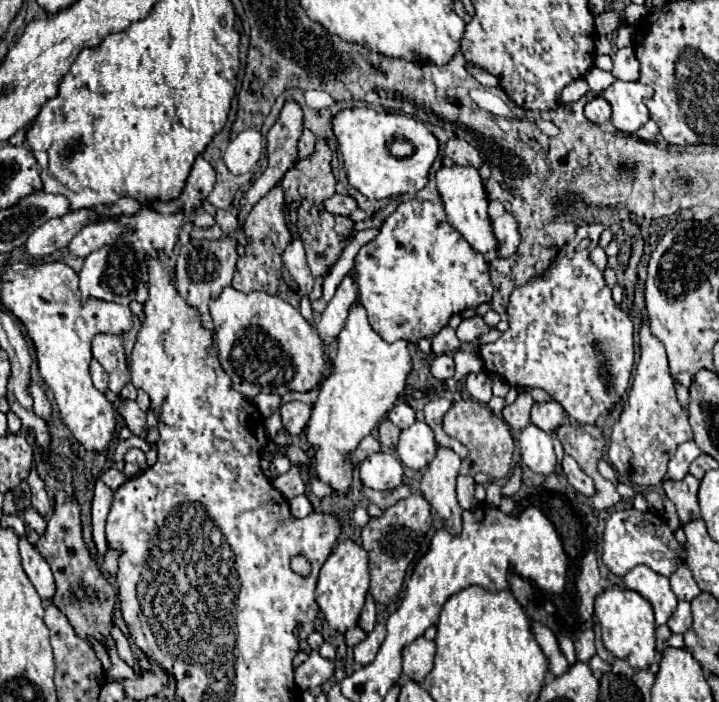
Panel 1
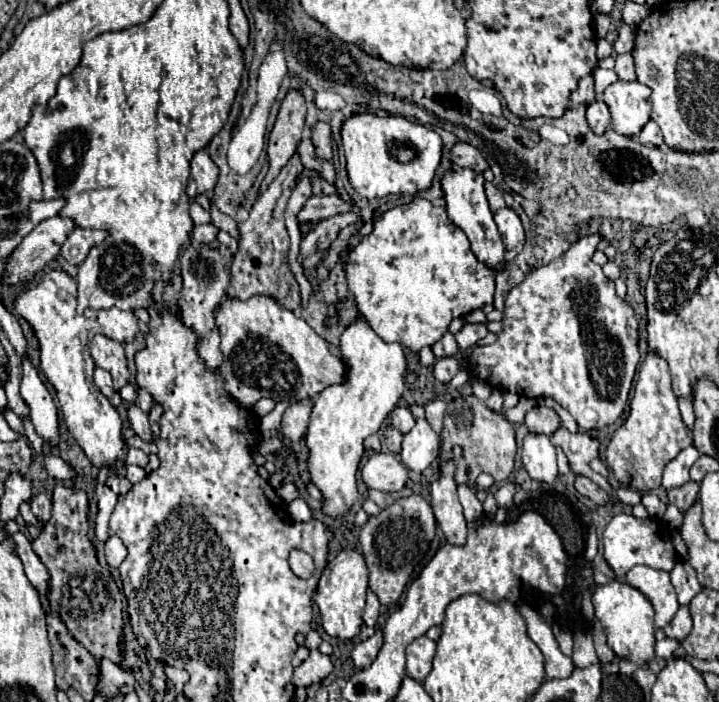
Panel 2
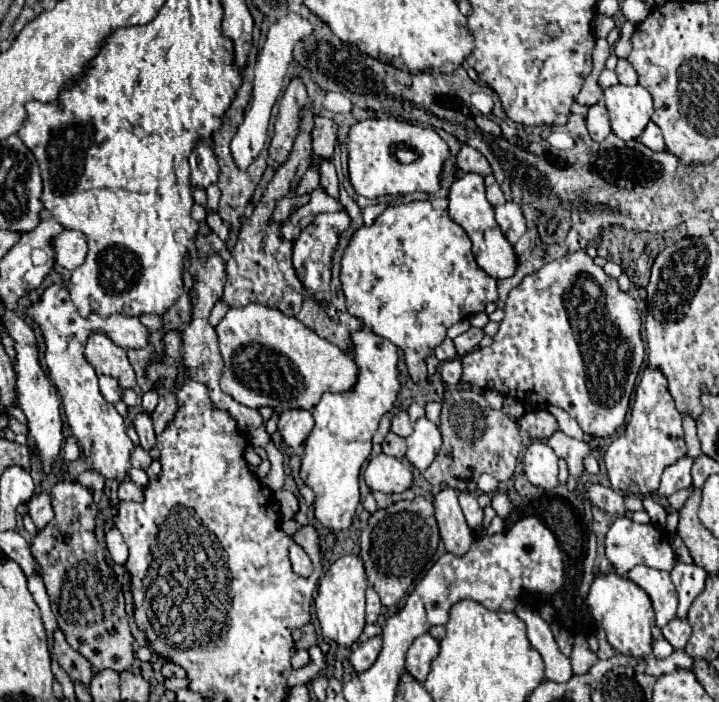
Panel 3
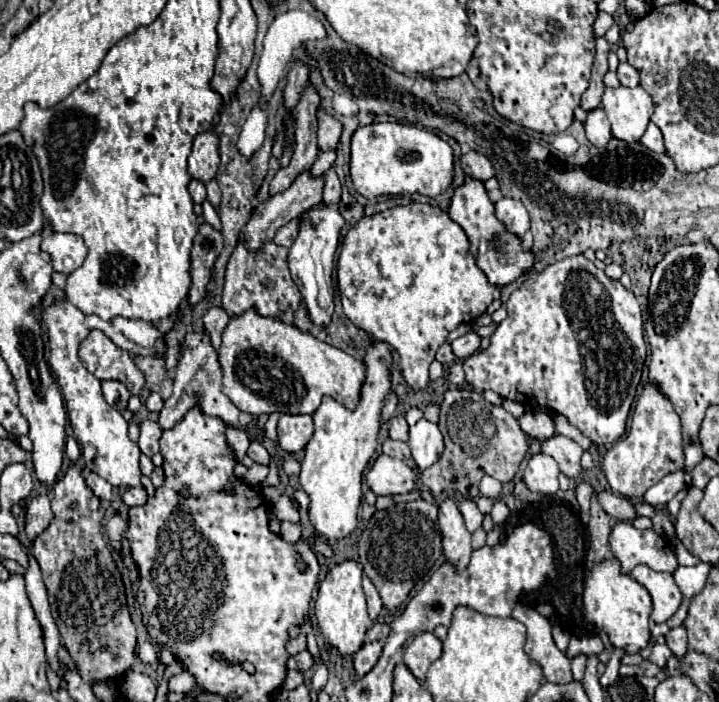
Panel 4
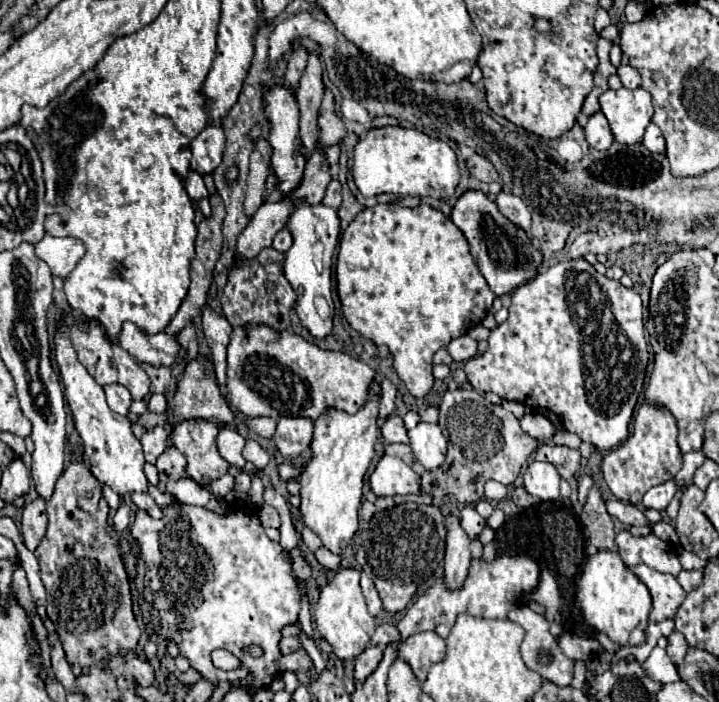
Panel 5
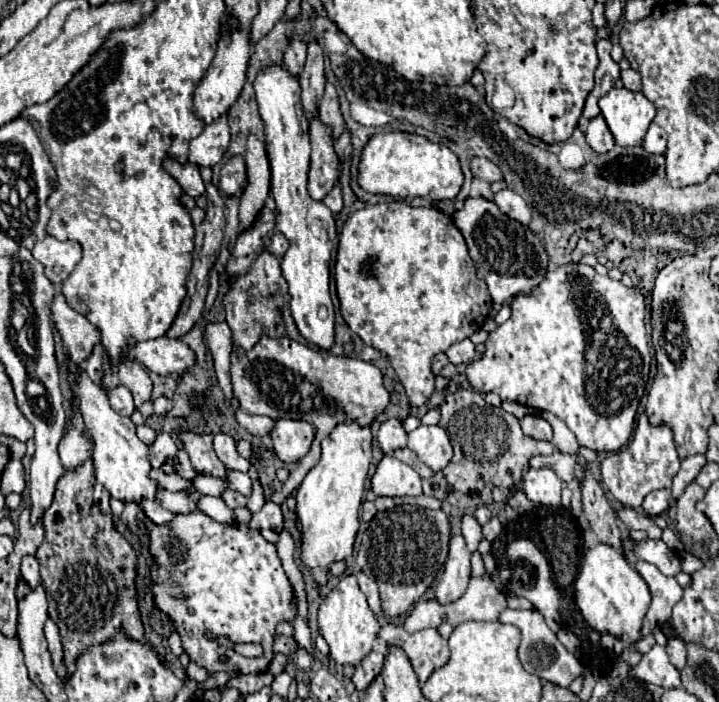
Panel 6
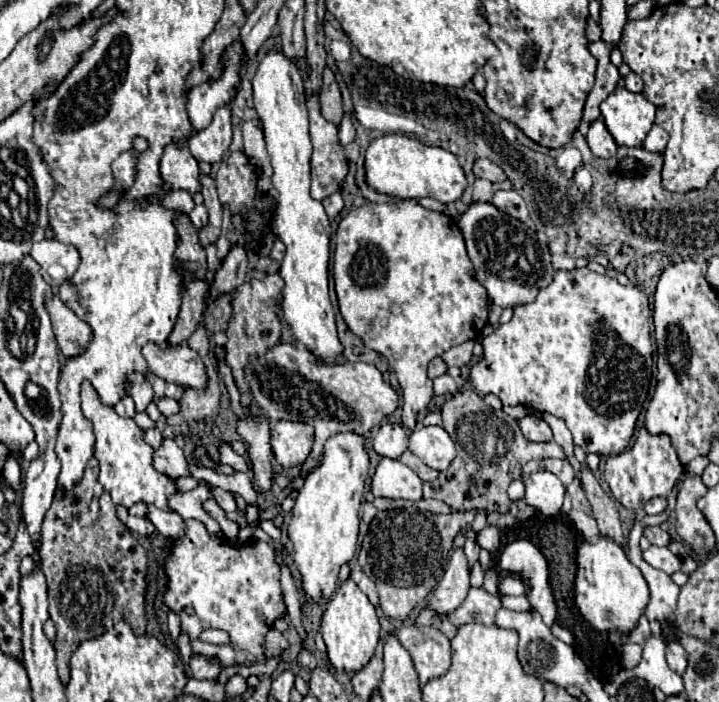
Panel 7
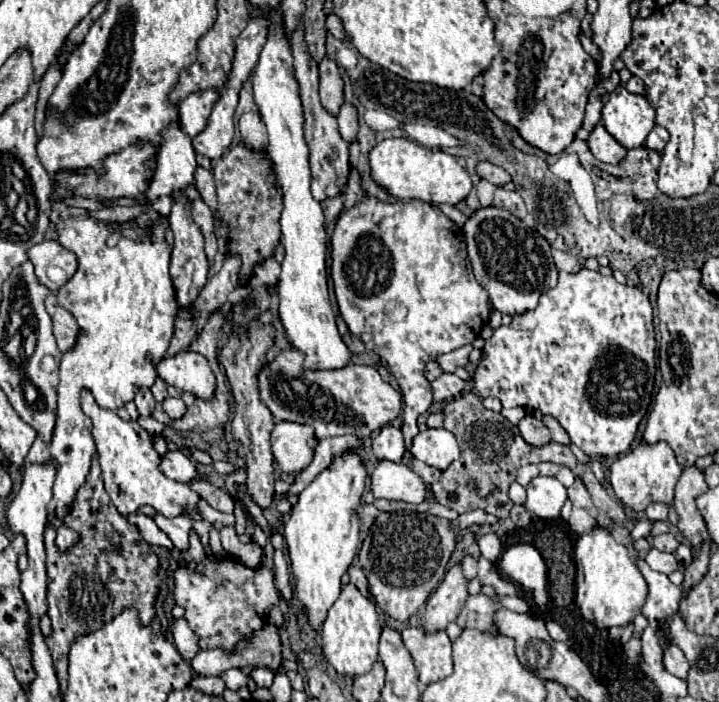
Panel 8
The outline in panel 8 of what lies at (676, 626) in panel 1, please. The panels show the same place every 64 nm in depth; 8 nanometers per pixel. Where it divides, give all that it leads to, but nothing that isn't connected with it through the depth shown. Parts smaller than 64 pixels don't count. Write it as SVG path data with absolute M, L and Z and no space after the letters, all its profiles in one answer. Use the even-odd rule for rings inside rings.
M670 644L664 650L664 666L666 666L666 670L670 674L674 674L678 678L686 678L688 676L688 668L690 668L684 652L676 644Z

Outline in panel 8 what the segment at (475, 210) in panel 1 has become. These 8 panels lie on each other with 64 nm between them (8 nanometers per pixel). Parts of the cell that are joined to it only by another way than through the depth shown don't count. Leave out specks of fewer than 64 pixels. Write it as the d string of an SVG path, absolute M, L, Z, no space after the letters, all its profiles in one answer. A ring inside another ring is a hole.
M496 206L480 208L466 220L462 230L474 276L478 284L488 290L492 306L502 314L514 316L532 310L538 304L540 294L554 288L558 282L558 270L546 238L528 228L508 210L500 210Z

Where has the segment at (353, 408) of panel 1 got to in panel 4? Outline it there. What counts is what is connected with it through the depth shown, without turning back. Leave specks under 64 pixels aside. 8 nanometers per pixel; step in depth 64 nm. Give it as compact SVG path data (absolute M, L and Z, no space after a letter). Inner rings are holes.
M372 340L362 362L366 366L366 380L360 388L360 404L350 410L332 396L322 398L322 404L312 414L316 428L304 448L306 454L300 470L300 484L310 494L310 522L330 542L348 536L356 528L358 506L362 498L362 472L368 466L368 460L374 456L380 430L380 412L388 394L392 392L390 344Z

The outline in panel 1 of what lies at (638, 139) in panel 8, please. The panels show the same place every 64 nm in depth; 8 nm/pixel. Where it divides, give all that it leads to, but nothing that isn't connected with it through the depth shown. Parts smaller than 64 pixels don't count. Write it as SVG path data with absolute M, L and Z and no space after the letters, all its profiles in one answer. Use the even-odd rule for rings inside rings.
M616 80L610 84L602 96L612 106L612 124L618 132L634 134L642 124L648 122L646 100L654 96L654 90L640 82Z

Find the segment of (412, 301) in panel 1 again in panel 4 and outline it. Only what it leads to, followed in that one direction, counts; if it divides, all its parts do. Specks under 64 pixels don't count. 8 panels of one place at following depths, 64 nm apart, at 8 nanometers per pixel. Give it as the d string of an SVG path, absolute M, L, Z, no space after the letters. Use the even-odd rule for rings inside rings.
M420 202L394 206L370 218L364 216L344 238L338 258L338 288L340 296L344 296L344 312L374 340L388 342L400 354L404 380L414 390L428 386L428 366L436 350L446 342L448 332L462 322L472 324L498 298L498 288L486 280L468 248L470 242L464 230L446 212Z

